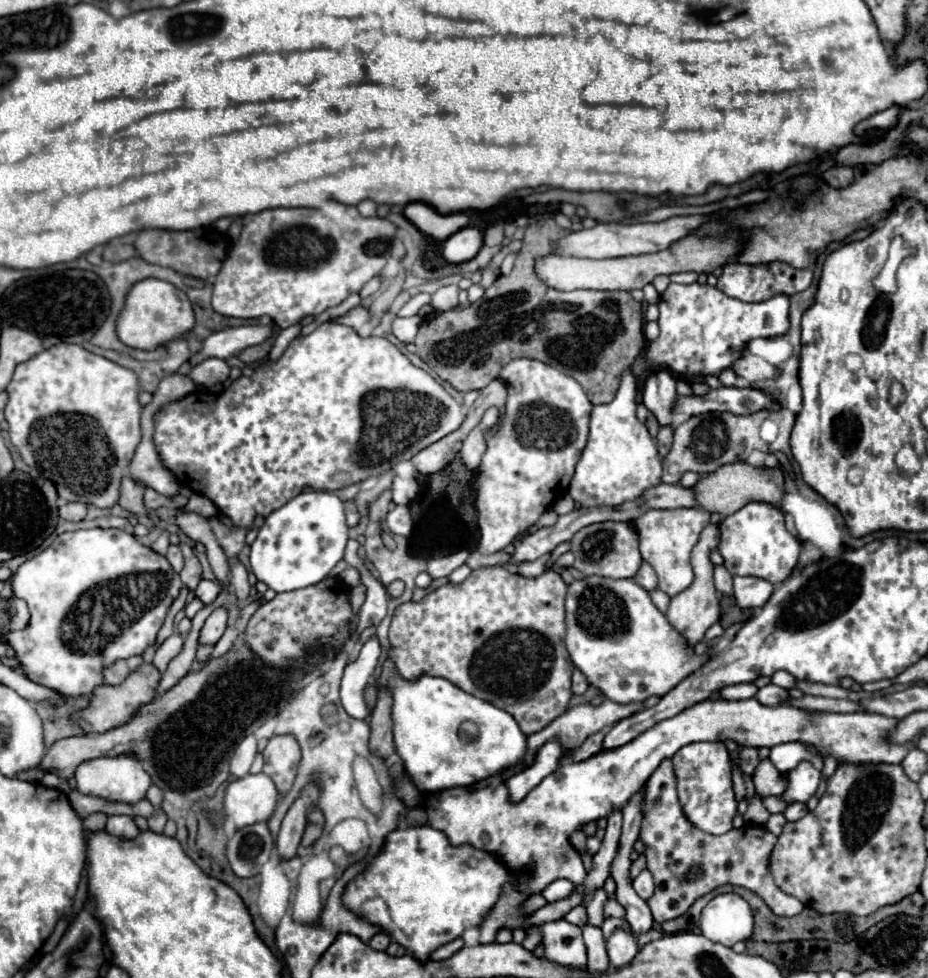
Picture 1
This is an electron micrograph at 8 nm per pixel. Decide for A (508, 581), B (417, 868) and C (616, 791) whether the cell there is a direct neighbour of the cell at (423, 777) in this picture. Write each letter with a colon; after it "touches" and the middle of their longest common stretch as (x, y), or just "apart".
A: touches (461, 690)
B: apart
C: touches (454, 786)

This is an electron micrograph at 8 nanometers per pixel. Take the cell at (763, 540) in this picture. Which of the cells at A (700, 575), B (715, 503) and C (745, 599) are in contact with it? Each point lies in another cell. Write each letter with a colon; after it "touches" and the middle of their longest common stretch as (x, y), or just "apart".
A: touches (719, 535)
B: touches (748, 502)
C: touches (756, 576)

